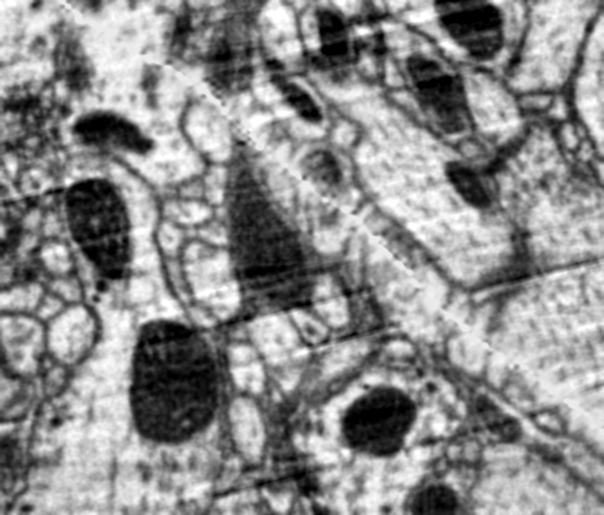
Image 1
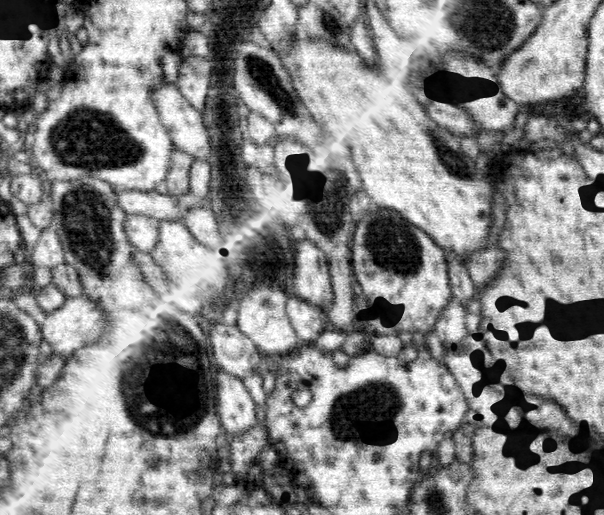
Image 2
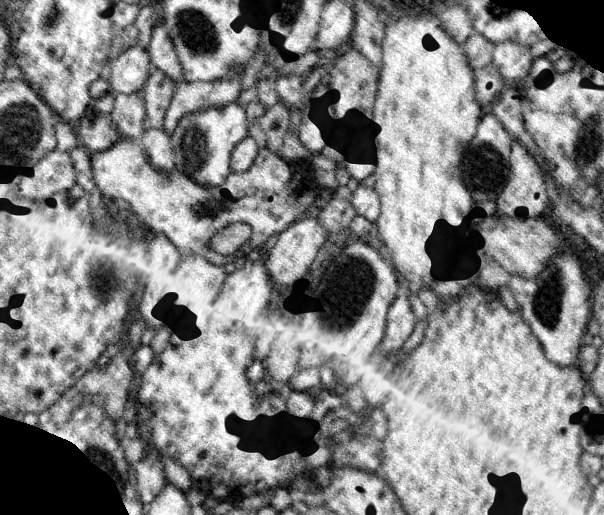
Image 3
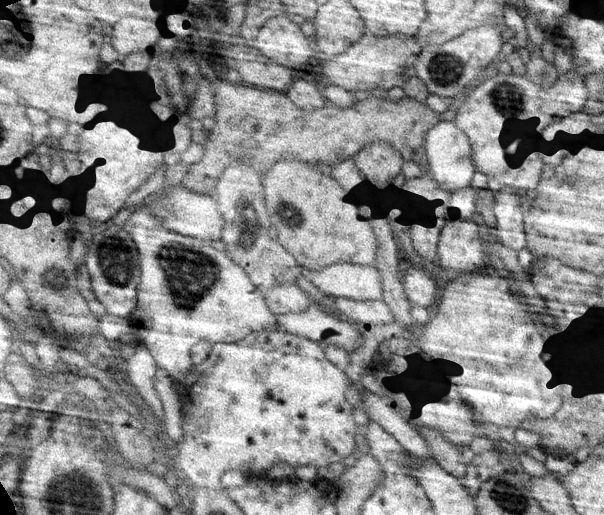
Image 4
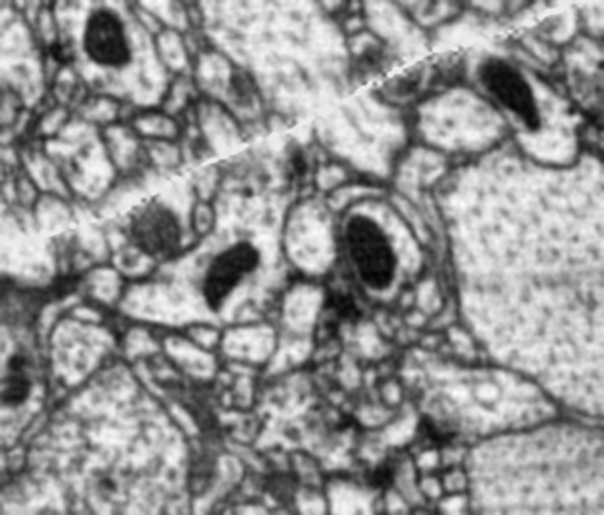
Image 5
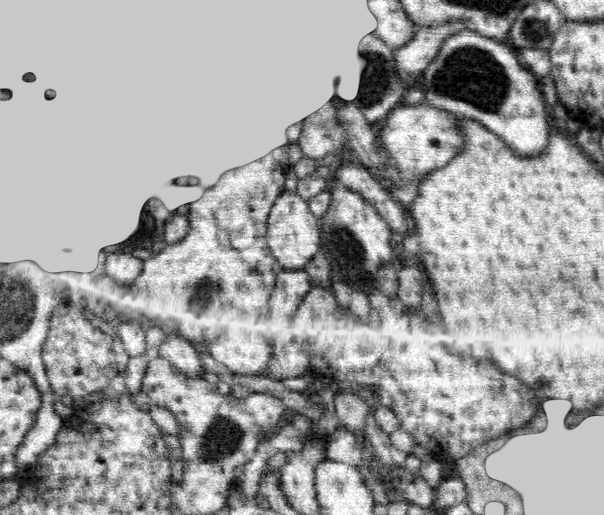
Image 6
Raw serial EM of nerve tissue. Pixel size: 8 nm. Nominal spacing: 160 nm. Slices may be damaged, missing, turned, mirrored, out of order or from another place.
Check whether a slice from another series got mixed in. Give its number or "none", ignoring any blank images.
4

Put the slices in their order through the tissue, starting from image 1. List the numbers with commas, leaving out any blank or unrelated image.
1, 2, 3, 5, 6

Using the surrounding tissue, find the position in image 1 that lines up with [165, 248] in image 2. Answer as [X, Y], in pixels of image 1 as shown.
[177, 248]

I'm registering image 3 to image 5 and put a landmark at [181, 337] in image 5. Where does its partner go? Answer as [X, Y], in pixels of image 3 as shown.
[140, 234]

